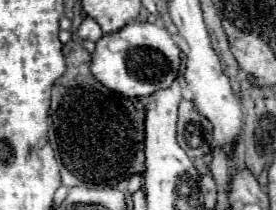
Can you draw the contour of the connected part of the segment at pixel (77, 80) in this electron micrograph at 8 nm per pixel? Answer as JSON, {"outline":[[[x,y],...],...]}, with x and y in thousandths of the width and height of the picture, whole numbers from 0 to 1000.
{"outline":[[[246,195],[225,224],[239,271],[239,348],[188,414],[188,519],[181,557],[203,614],[210,719],[232,795],[275,833],[297,871],[341,881],[420,881],[428,862],[471,852],[478,833],[522,824],[522,500],[507,471],[457,471],[348,386],[326,348],[326,252],[275,195]]]}

